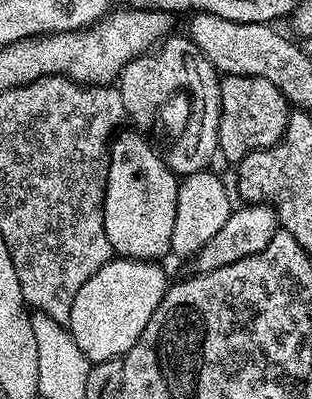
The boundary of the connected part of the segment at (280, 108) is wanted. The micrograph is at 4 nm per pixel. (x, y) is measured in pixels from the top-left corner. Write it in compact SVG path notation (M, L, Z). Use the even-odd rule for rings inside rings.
M227 74L218 83L218 95L220 120L217 153L223 154L230 164L244 160L244 156L248 156L254 150L263 150L282 141L292 107L280 92L280 88L272 84L272 80L264 80L255 74Z

